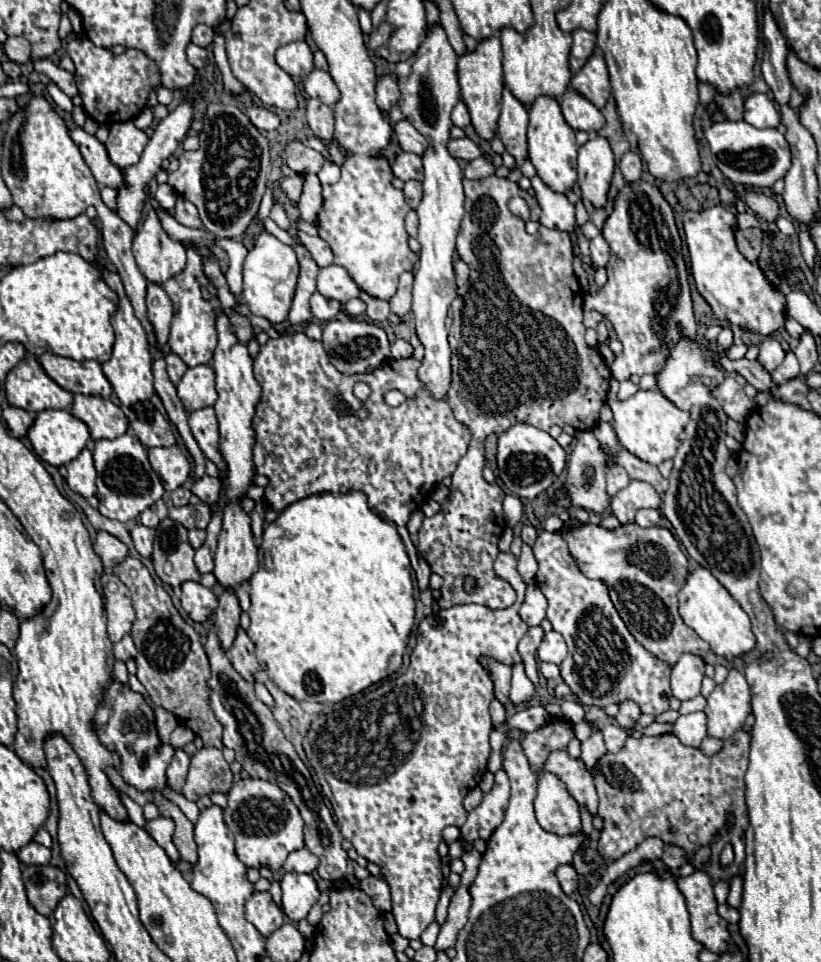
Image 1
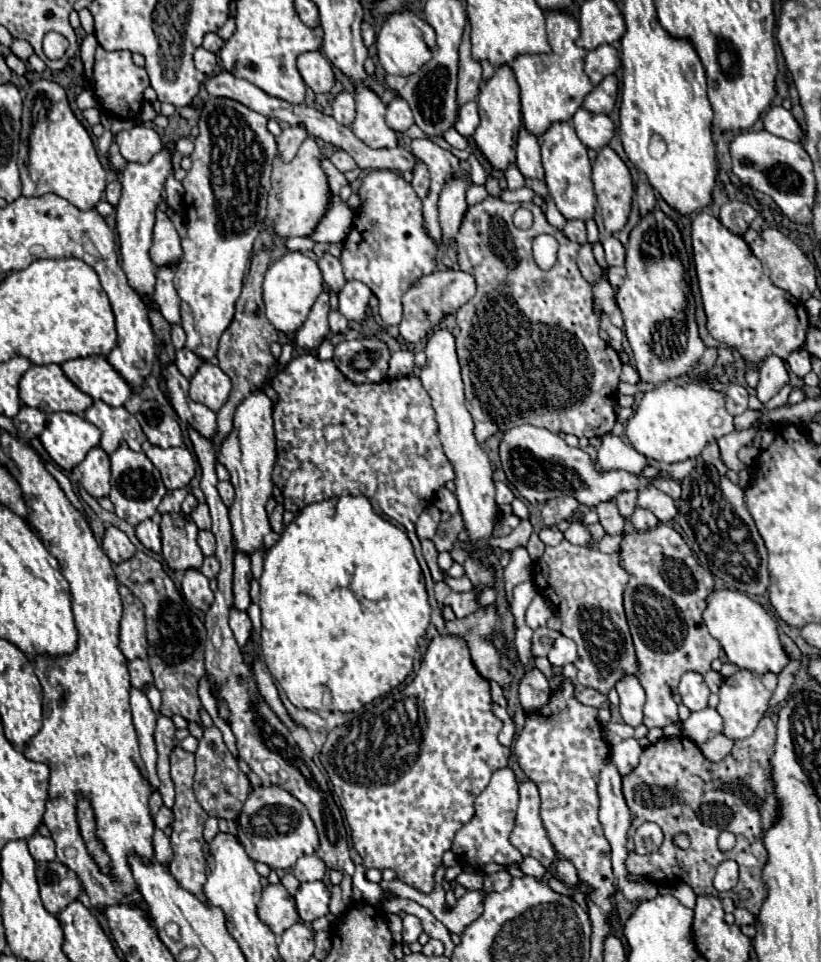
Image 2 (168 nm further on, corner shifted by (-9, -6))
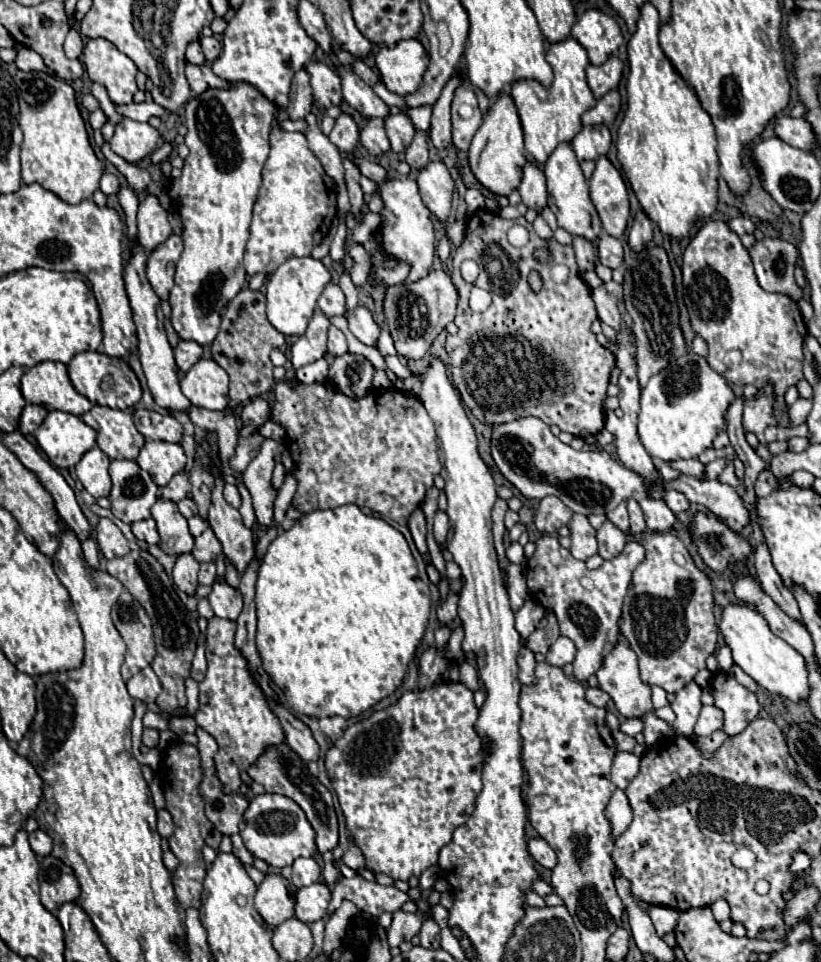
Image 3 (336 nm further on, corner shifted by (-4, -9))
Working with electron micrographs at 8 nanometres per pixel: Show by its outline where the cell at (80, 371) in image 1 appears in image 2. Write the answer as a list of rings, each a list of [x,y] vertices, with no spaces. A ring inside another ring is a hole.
[[[103,355],[65,361],[61,367],[83,393],[105,401],[107,405],[123,405],[133,395],[131,385],[111,367]]]

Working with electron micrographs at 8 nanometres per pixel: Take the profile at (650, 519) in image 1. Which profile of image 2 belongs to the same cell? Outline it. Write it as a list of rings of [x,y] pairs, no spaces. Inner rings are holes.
[[[637,507],[635,513],[631,515],[631,523],[637,531],[647,531],[647,529],[655,529],[659,525],[657,517],[649,511],[649,509],[643,509],[643,507]]]

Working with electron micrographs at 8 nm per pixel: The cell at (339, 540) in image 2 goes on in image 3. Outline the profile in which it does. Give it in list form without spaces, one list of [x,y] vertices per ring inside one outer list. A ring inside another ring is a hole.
[[[344,504],[332,510],[314,510],[304,514],[290,530],[280,534],[270,546],[268,552],[260,564],[258,570],[258,582],[256,582],[256,614],[258,614],[258,634],[256,634],[256,646],[262,658],[262,668],[268,672],[272,682],[284,692],[288,706],[306,716],[344,716],[352,718],[362,714],[364,710],[372,708],[378,700],[390,696],[404,678],[406,666],[410,658],[416,652],[418,642],[424,636],[428,616],[430,616],[430,590],[428,586],[418,578],[416,562],[412,558],[412,552],[408,548],[406,538],[392,528],[382,518],[366,516],[356,504]]]

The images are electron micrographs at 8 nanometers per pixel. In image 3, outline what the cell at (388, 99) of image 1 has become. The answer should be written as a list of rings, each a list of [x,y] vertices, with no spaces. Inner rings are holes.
[[[390,114],[384,118],[386,122],[386,134],[390,138],[392,150],[394,152],[404,152],[410,144],[410,140],[414,138],[414,124],[406,114]]]

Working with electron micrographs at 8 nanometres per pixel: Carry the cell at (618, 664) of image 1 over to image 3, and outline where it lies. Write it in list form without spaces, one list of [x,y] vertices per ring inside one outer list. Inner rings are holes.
[[[554,536],[538,538],[536,546],[534,556],[526,564],[530,594],[536,602],[556,614],[560,634],[576,644],[578,654],[572,662],[574,678],[586,684],[586,680],[602,668],[602,660],[612,652],[614,644],[618,644],[622,600],[626,596],[632,570],[644,560],[644,548],[636,540],[626,542],[618,556],[606,560],[600,568],[590,570],[582,560],[576,560],[566,548],[562,548]]]

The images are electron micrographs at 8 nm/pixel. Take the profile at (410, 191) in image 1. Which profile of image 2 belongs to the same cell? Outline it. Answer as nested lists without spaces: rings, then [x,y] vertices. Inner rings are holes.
[[[417,161],[415,165],[415,171],[413,171],[413,181],[411,181],[413,189],[419,193],[421,199],[425,199],[427,195],[427,189],[429,189],[429,171],[427,171],[427,165],[423,161]]]

